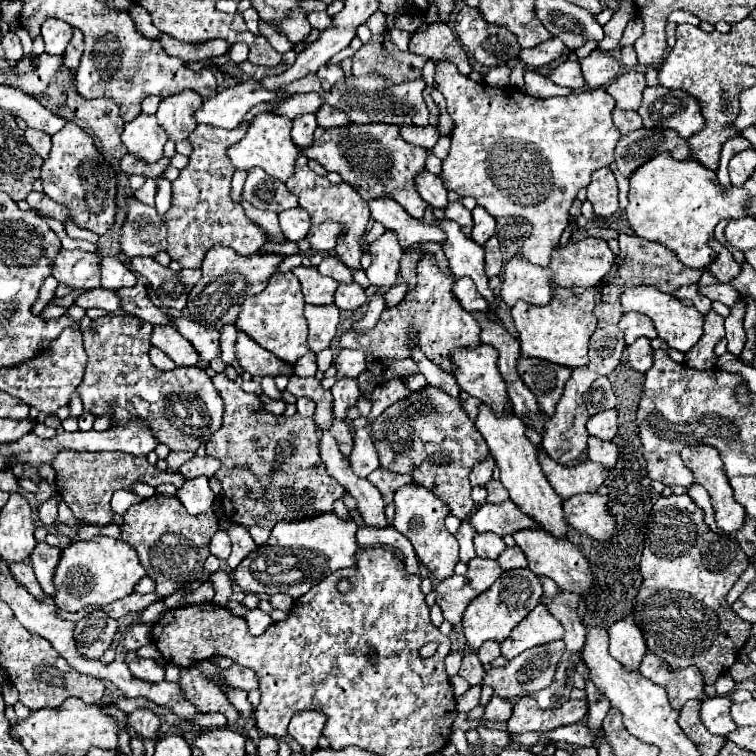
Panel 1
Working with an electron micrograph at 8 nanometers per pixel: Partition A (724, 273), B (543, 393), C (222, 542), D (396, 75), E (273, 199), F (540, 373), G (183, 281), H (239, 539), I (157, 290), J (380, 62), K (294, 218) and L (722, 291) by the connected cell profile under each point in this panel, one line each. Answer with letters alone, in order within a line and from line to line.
A
B F
C
D J
E
G I
H
K
L

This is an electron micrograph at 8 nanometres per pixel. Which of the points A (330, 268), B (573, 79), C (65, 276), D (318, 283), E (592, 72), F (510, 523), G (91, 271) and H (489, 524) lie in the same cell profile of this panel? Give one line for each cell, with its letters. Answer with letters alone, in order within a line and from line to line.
A
B
C G
D
E
F H

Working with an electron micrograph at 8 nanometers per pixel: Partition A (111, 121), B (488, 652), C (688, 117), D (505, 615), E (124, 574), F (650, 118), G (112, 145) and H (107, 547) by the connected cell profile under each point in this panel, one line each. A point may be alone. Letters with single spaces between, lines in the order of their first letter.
A G
B
C F
D
E H

